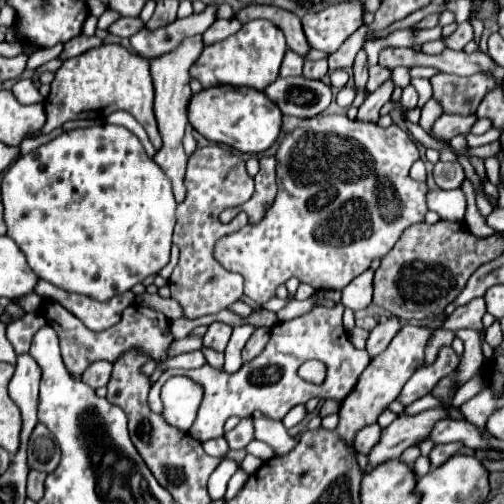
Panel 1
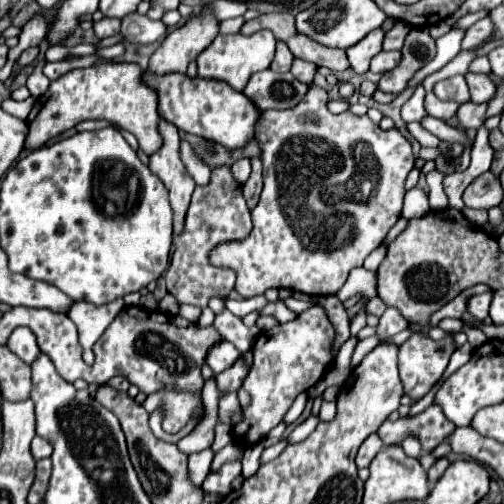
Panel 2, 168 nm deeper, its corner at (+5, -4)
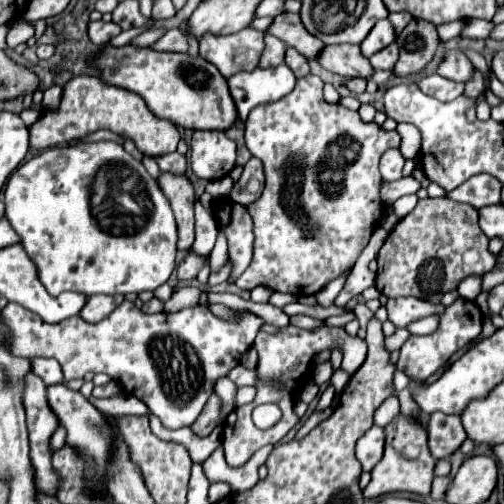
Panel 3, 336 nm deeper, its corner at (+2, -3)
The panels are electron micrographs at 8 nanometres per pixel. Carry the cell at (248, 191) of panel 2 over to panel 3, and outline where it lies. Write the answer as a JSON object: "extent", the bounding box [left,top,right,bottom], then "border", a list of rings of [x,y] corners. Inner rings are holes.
{"extent":[231,158,263,204],"border":[[[251,158],[245,168],[243,168],[243,174],[241,178],[235,182],[233,190],[231,190],[231,196],[235,202],[241,202],[241,204],[251,204],[255,202],[261,192],[263,192],[263,164],[259,158]]]}

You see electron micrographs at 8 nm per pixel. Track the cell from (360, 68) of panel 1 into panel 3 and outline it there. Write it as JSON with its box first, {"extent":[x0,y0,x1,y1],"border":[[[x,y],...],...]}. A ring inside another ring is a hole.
{"extent":[361,20,395,58],"border":[[[379,20],[373,30],[369,32],[369,36],[361,42],[361,54],[365,58],[371,58],[375,52],[383,50],[385,46],[389,46],[395,40],[395,32],[389,20]]]}

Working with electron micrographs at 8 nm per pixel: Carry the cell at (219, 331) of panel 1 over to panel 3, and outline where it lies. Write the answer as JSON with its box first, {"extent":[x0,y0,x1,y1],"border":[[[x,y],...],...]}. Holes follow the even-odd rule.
{"extent":[227,364,257,386],"border":[[[237,364],[237,366],[227,374],[227,378],[233,380],[237,386],[253,386],[257,374],[255,374],[255,370],[247,370],[243,364],[241,364],[241,366]]]}

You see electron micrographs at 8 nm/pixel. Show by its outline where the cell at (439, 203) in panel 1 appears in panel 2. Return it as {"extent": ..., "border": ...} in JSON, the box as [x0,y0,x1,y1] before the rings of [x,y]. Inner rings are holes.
{"extent":[402,187,430,219],"border":[[[414,187],[406,193],[406,199],[404,199],[404,207],[402,207],[402,215],[404,219],[412,219],[412,217],[422,217],[430,211],[430,205],[428,205],[428,195]]]}

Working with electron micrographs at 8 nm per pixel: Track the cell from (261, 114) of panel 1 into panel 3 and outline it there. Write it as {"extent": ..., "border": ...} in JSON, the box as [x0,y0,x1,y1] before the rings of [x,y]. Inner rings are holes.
{"extent":[95,46,237,132],"border":[[[105,46],[101,56],[95,58],[95,64],[101,68],[101,78],[107,84],[139,94],[155,116],[165,118],[175,126],[225,132],[237,122],[237,106],[227,80],[211,62],[205,62],[203,58],[191,58],[175,52],[155,52],[151,48]]]}

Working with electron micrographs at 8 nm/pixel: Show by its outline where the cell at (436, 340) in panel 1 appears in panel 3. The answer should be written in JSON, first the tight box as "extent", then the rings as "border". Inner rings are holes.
{"extent":[375,198,495,304],"border":[[[425,198],[419,200],[415,210],[407,214],[399,224],[391,230],[385,244],[377,256],[379,270],[375,286],[387,298],[399,296],[415,296],[421,300],[429,300],[433,304],[441,304],[441,296],[457,290],[457,286],[469,276],[481,276],[493,268],[495,256],[489,252],[489,238],[481,232],[477,224],[477,210],[469,204],[459,204],[447,198]]]}

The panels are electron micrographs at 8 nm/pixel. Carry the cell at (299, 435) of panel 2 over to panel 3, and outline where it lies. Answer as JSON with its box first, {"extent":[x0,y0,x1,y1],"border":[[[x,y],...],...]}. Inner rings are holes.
{"extent":[315,386,335,412],"border":[[[327,386],[327,390],[325,390],[325,392],[321,394],[321,398],[319,398],[319,404],[317,404],[315,412],[323,412],[323,410],[327,410],[327,408],[331,406],[333,398],[335,398],[335,388],[333,388],[333,386]]]}

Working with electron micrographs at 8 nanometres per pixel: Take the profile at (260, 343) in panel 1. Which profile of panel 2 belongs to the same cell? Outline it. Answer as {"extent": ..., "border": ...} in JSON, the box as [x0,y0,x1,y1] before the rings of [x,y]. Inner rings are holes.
{"extent":[216,359,248,395],"border":[[[238,359],[230,369],[226,369],[224,373],[216,375],[216,385],[218,385],[218,393],[224,395],[224,393],[232,393],[232,391],[238,391],[240,385],[242,385],[242,379],[246,377],[248,369],[244,365],[242,359]]]}

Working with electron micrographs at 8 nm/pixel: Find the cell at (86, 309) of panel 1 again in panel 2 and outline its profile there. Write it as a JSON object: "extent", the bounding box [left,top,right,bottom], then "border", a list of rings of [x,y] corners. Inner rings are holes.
{"extent":[68,299,124,365],"border":[[[116,299],[106,305],[92,305],[86,301],[78,301],[70,307],[68,317],[76,323],[80,333],[80,345],[83,348],[84,361],[92,365],[94,354],[92,345],[98,341],[98,337],[106,331],[106,327],[114,321],[114,317],[124,309],[124,301]]]}

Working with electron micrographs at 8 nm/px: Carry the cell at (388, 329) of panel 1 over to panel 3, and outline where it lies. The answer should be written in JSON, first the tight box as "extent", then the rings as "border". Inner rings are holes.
{"extent":[385,298,445,328],"border":[[[393,298],[385,304],[389,320],[397,326],[397,328],[405,328],[411,322],[425,318],[429,314],[441,314],[445,312],[443,304],[435,305],[431,302],[421,302],[419,298]]]}

